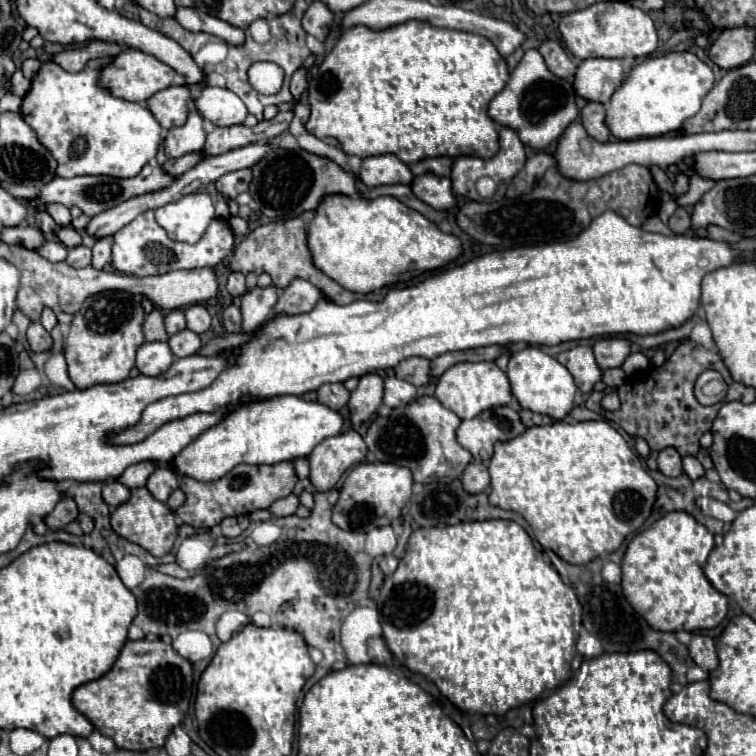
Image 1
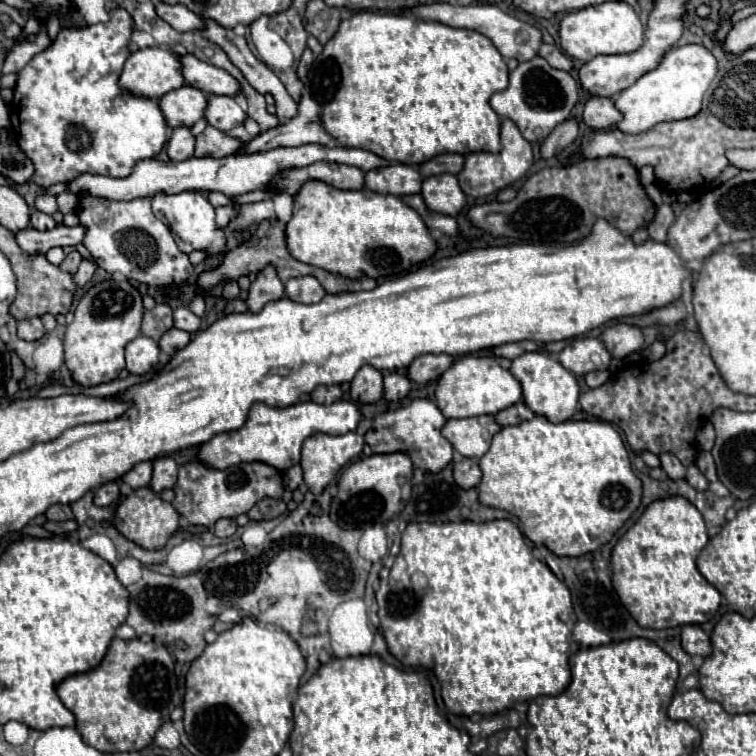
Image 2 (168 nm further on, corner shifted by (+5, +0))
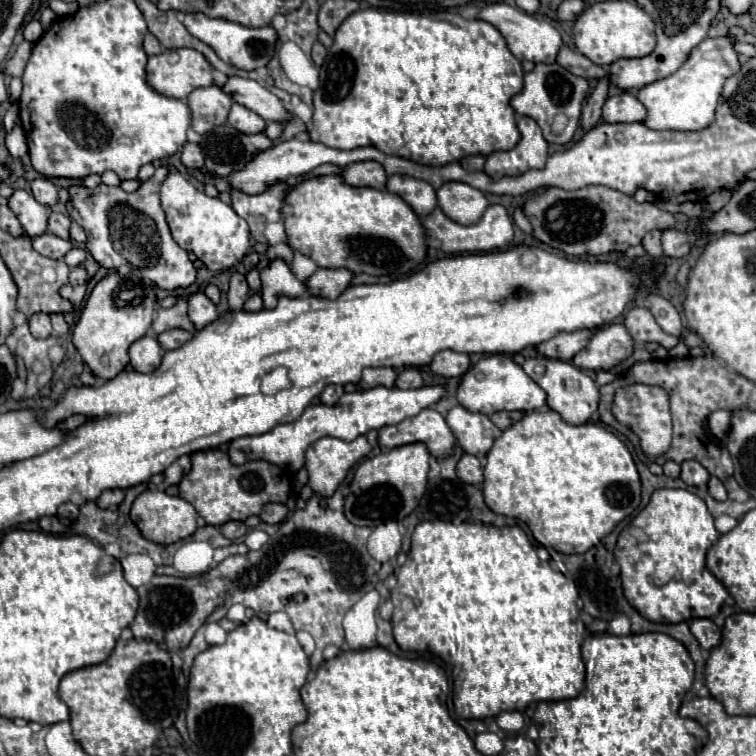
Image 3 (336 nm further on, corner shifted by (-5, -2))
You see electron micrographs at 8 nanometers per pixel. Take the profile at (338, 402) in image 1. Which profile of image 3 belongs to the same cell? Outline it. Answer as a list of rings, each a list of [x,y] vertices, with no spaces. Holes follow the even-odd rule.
[[[328,385],[328,387],[320,393],[320,401],[322,401],[324,405],[334,405],[334,403],[340,399],[342,393],[344,393],[344,391],[342,391],[338,385]]]

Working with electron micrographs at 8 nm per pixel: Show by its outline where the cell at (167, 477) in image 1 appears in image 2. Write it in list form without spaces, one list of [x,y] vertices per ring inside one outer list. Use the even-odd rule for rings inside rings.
[[[160,457],[154,461],[154,473],[152,473],[152,481],[150,481],[150,489],[154,493],[160,493],[164,489],[172,489],[174,481],[176,481],[176,463],[170,457]]]

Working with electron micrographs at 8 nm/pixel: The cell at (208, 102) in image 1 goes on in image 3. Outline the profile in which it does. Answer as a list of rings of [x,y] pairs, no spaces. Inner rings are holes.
[[[238,103],[232,105],[228,123],[232,127],[236,127],[240,133],[262,133],[266,129],[266,121],[260,115],[256,115],[254,111],[250,111]]]

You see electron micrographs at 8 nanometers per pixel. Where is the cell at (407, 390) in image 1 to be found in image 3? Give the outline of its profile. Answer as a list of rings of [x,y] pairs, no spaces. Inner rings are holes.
[[[416,367],[400,369],[398,379],[396,379],[396,387],[400,387],[400,389],[416,389],[416,387],[422,387],[422,375],[420,375],[420,371]]]

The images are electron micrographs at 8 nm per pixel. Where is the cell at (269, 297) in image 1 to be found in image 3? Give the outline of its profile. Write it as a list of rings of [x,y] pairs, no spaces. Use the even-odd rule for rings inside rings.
[[[274,259],[268,267],[264,267],[260,271],[260,279],[262,279],[262,299],[266,309],[276,307],[276,301],[282,295],[300,297],[306,293],[306,281],[296,279],[286,261],[282,259]]]

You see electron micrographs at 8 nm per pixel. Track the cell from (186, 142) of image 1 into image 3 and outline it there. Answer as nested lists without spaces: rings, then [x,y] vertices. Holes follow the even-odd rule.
[[[186,143],[182,149],[182,163],[188,169],[202,169],[204,167],[204,157],[200,153],[200,147],[196,143]]]

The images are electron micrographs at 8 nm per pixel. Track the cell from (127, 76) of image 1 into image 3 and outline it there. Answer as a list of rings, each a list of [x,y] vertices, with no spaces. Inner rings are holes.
[[[170,49],[148,59],[148,83],[162,95],[186,99],[194,89],[214,83],[212,65],[196,49]]]

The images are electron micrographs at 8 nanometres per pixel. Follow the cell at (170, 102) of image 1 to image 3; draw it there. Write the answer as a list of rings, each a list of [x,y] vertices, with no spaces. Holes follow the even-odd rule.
[[[216,85],[192,91],[188,95],[188,105],[192,111],[192,129],[204,135],[214,127],[224,125],[228,121],[232,101],[232,95],[224,93]]]

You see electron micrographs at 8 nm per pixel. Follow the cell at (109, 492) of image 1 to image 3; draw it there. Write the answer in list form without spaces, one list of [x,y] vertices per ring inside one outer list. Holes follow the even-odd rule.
[[[108,489],[108,491],[104,491],[104,493],[96,499],[96,505],[98,505],[100,509],[108,509],[108,507],[120,505],[122,499],[124,499],[122,489]]]

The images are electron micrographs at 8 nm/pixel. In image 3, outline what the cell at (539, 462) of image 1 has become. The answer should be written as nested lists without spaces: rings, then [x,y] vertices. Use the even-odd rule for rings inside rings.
[[[544,409],[544,411],[532,411],[526,413],[520,421],[512,423],[508,429],[502,431],[502,435],[494,441],[494,447],[488,451],[486,455],[486,467],[484,467],[484,483],[482,483],[482,493],[484,493],[484,501],[488,505],[488,509],[492,509],[494,513],[500,515],[508,515],[508,517],[516,517],[520,521],[524,521],[534,539],[538,543],[542,543],[544,547],[552,547],[560,553],[584,553],[588,549],[592,549],[594,545],[600,543],[602,537],[606,537],[622,519],[630,517],[638,505],[640,505],[640,477],[636,471],[636,465],[632,461],[630,451],[626,449],[626,445],[612,433],[612,431],[599,423],[585,423],[584,425],[570,425],[566,421],[562,421],[562,417],[552,411],[552,409]]]

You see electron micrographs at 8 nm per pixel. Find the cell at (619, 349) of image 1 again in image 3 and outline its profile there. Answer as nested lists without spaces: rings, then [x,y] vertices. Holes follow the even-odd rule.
[[[632,307],[626,311],[624,317],[624,325],[628,327],[632,339],[636,343],[648,343],[648,341],[656,341],[666,349],[672,349],[678,345],[678,337],[674,335],[666,335],[658,323],[654,321],[650,309],[646,307]]]

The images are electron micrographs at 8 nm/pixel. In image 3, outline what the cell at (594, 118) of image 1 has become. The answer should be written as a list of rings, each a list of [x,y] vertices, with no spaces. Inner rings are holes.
[[[622,91],[606,99],[602,107],[602,121],[606,123],[634,123],[644,121],[646,109],[630,91]]]

